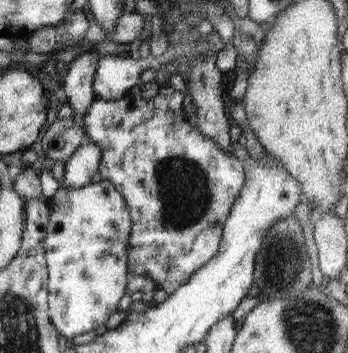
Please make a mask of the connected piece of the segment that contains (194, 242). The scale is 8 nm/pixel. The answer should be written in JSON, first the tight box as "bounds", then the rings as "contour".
{"bounds":[82,84,247,294],"contour":[[[162,84],[158,95],[150,101],[134,99],[130,94],[119,100],[95,98],[82,118],[90,142],[102,151],[98,173],[125,193],[124,200],[133,209],[133,273],[148,275],[156,288],[168,294],[185,285],[217,255],[229,212],[247,182],[244,163],[185,120],[184,97],[185,93]]]}

